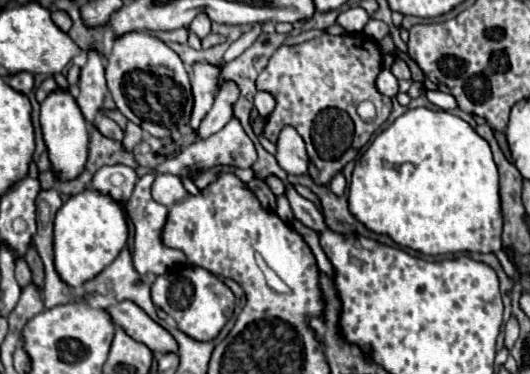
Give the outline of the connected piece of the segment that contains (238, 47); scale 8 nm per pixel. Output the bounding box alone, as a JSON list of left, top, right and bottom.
[222,24,264,64]

